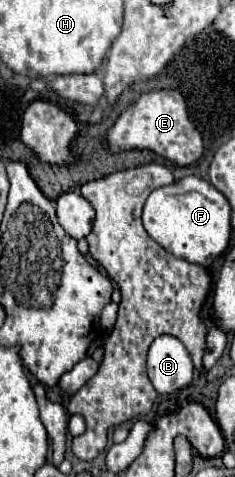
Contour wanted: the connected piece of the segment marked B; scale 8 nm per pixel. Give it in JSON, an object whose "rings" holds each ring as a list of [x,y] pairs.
{"rings":[[[158,336],[148,350],[148,378],[158,394],[172,394],[192,382],[194,366],[184,344],[174,336]]]}

